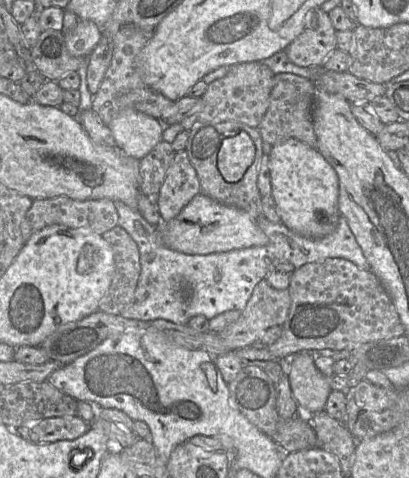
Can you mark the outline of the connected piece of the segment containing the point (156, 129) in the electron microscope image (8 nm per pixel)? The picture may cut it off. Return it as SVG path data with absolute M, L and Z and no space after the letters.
M133 108L122 110L107 125L114 135L117 146L138 160L162 141L165 128L170 126L161 119Z

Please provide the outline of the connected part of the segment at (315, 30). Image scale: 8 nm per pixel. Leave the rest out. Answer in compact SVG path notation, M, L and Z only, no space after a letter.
M321 7L311 9L305 17L305 30L285 49L289 60L297 66L322 66L337 49L336 29Z

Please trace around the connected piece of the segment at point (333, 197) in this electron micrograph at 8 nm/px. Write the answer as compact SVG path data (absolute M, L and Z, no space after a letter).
M289 138L272 146L269 155L272 197L281 222L305 237L320 238L332 233L340 217L339 179L334 168L313 147Z

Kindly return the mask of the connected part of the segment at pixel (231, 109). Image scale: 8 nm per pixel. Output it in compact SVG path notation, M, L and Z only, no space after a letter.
M261 61L244 62L229 66L228 73L210 84L201 97L202 108L185 118L181 125L191 130L199 122L236 121L258 128L269 106L270 92L275 74Z

